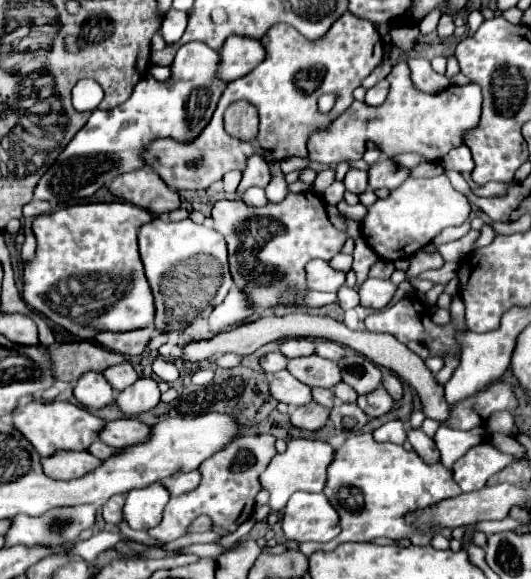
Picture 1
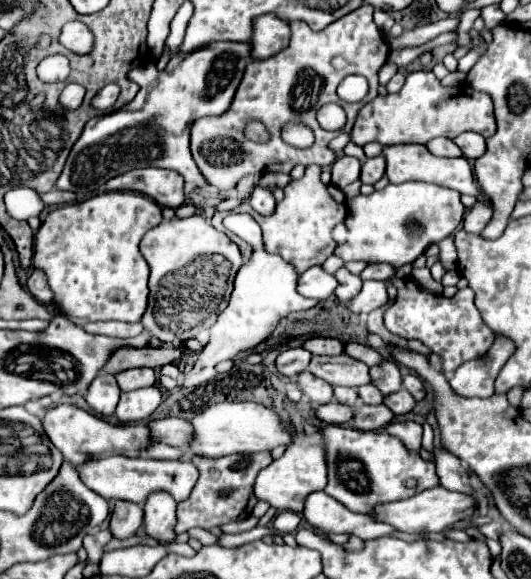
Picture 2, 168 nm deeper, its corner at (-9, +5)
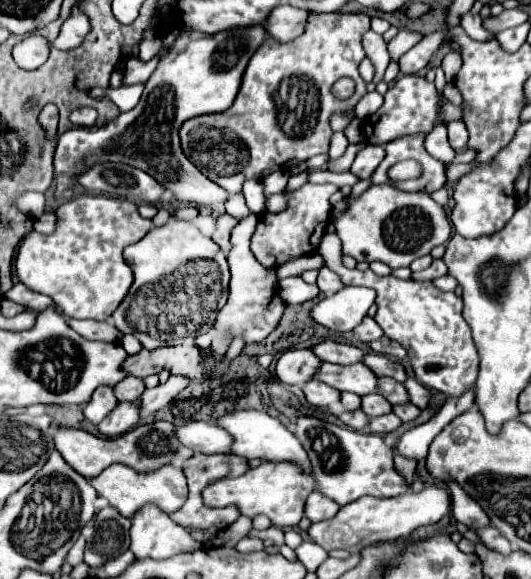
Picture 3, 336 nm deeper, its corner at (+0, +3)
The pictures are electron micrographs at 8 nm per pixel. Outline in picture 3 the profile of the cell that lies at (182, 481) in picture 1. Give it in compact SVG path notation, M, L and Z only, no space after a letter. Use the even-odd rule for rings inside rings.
M112 464L100 476L92 478L90 484L96 488L96 492L100 496L104 496L108 500L108 504L112 508L116 508L126 518L132 518L144 504L156 504L166 514L172 514L184 506L184 500L188 496L184 474L180 468L176 468L172 464L166 468L160 468L156 472L136 472L134 468L128 468L124 464Z

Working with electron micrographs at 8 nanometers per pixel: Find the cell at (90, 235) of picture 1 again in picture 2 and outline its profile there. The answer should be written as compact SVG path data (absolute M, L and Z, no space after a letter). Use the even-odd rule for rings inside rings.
M103 192L79 204L65 204L47 214L39 232L35 234L33 264L41 268L53 292L53 306L73 324L87 324L99 320L141 322L149 298L149 266L139 252L139 242L151 226L163 220L161 206L149 196L135 192Z

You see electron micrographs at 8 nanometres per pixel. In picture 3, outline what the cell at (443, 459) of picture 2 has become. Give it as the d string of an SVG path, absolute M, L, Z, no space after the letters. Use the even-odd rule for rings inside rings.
M448 482L450 492L452 492L452 512L456 522L468 526L468 528L484 528L490 524L486 512L456 484L456 482Z

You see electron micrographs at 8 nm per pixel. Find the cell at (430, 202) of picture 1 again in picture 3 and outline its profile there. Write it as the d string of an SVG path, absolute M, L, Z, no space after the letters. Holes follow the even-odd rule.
M390 184L370 186L360 198L350 202L350 208L336 220L336 232L342 240L344 254L350 254L356 258L356 262L374 262L380 260L388 264L390 268L402 268L410 266L412 260L430 254L434 246L444 244L450 238L450 222L442 210L440 204L436 204L426 192L402 192L398 188L392 188Z

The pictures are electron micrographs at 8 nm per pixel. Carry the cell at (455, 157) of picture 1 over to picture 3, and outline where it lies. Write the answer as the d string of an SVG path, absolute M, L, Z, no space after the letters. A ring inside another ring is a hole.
M452 120L452 122L448 124L448 142L452 144L454 150L466 148L468 130L466 130L466 126L464 126L462 120Z

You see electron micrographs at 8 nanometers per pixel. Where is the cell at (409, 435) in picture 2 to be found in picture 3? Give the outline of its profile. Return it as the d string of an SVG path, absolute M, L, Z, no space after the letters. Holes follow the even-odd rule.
M396 454L396 456L394 456L394 464L396 464L396 470L402 472L404 482L408 482L408 486L412 486L414 470L416 470L416 462L412 462L412 460L404 460L400 454Z

